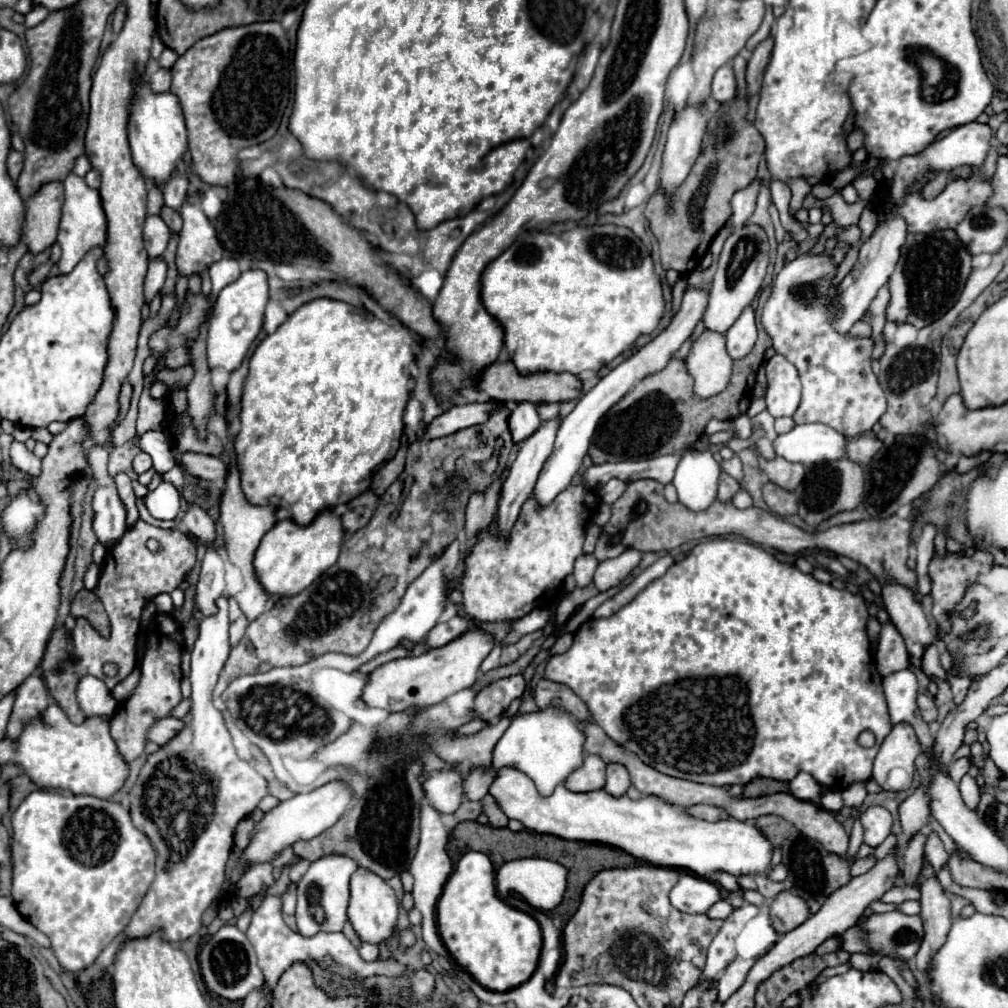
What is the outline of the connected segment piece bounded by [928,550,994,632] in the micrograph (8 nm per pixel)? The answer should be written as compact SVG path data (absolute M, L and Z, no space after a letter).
M976 550L974 556L958 556L958 554L946 554L944 558L938 558L934 556L932 562L930 562L930 580L932 580L932 598L934 598L934 608L932 608L932 614L934 614L934 622L938 628L942 628L944 632L950 630L950 622L948 622L948 612L954 610L954 606L962 600L966 588L974 582L974 578L982 572L988 572L992 568L992 556L984 550Z

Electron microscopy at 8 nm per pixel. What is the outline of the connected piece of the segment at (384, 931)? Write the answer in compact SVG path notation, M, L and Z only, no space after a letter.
M360 866L350 878L348 918L350 918L356 934L364 942L378 944L382 940L388 940L394 934L394 926L396 926L396 918L398 918L398 900L396 900L394 890L386 884L386 880L378 878L378 874Z

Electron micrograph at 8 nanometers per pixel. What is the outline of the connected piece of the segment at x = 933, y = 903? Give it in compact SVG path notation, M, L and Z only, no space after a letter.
M924 858L922 862L922 884L920 884L920 904L922 904L922 920L924 920L924 942L916 954L916 966L922 974L930 970L930 958L934 958L934 950L942 948L942 942L946 942L946 936L952 926L950 916L950 900L944 894L944 888L940 886L934 868Z

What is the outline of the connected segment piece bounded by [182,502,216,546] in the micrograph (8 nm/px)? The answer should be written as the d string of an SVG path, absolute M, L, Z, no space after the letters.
M190 504L188 510L182 516L182 526L186 530L190 530L192 534L198 536L198 540L206 546L210 546L216 540L216 526L210 520L210 516L198 506L198 504Z

